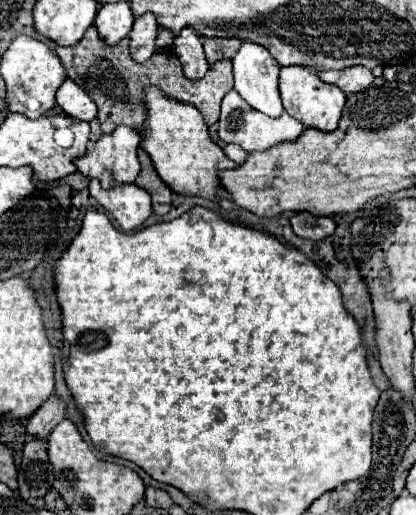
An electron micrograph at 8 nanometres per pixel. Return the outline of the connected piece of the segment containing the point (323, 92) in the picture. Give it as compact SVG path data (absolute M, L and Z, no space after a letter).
M282 66L280 68L280 94L282 94L282 104L284 110L298 118L304 126L308 128L318 128L318 130L336 130L338 120L342 116L344 104L346 104L346 94L332 84L326 84L320 80L314 68L308 66Z

